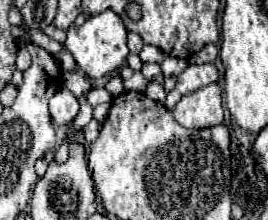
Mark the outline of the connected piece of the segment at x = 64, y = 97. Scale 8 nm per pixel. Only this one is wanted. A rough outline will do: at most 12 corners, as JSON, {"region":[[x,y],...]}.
{"region":[[67,88],[49,100],[55,124],[67,126],[79,114],[79,102]]}

